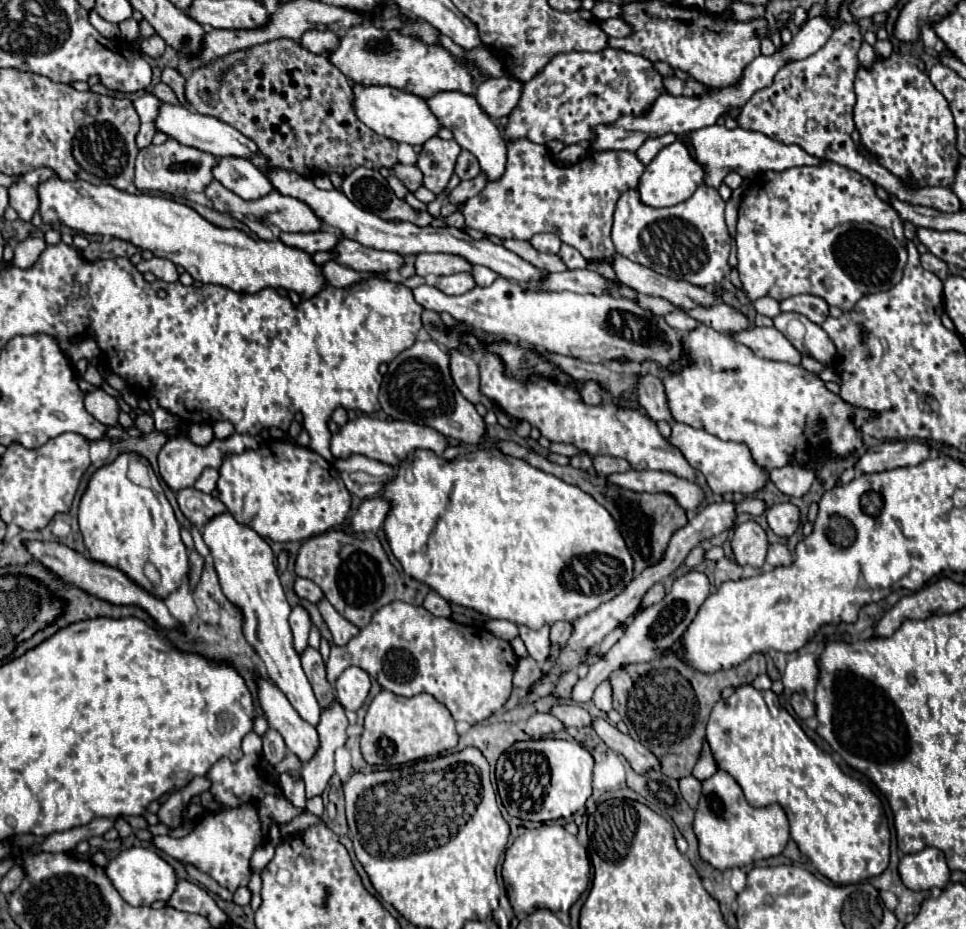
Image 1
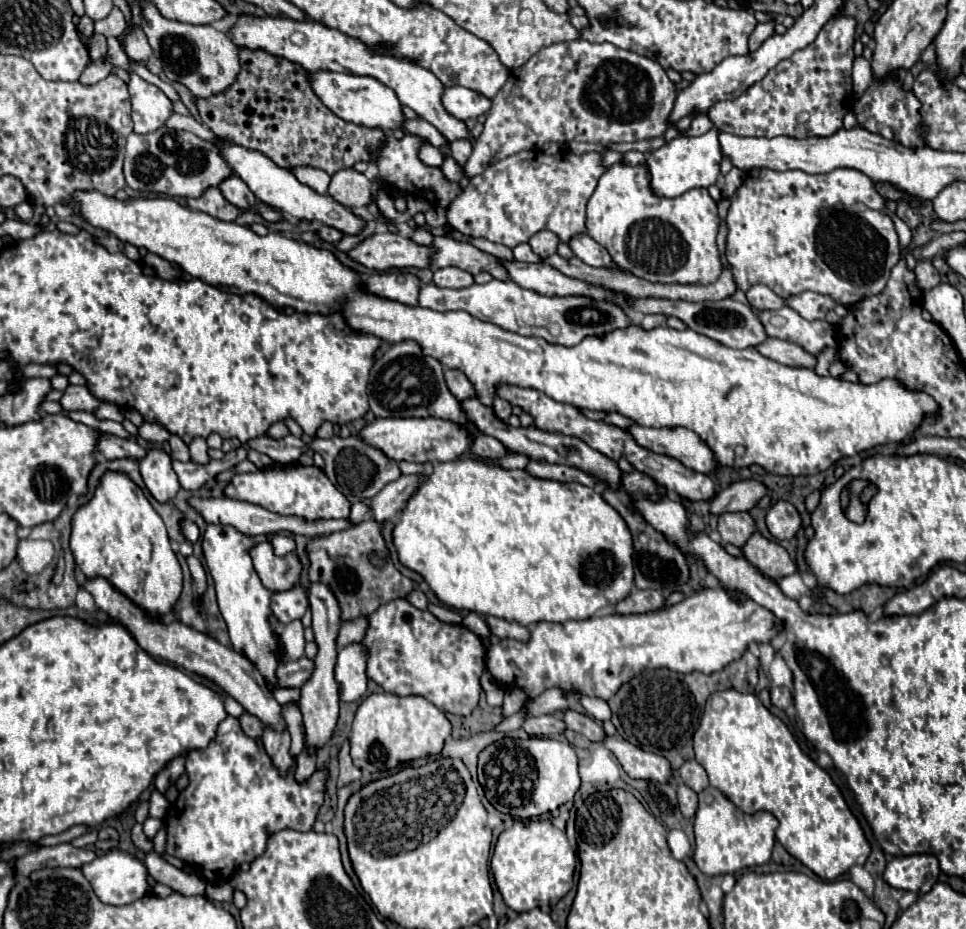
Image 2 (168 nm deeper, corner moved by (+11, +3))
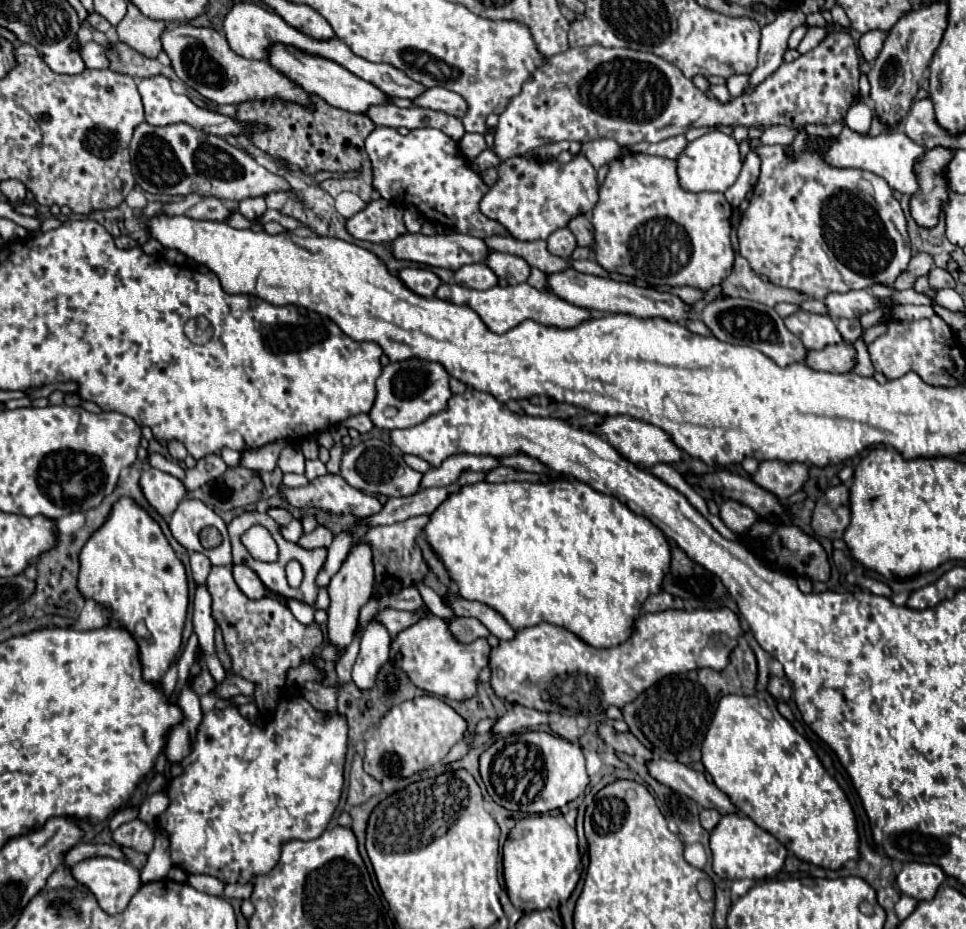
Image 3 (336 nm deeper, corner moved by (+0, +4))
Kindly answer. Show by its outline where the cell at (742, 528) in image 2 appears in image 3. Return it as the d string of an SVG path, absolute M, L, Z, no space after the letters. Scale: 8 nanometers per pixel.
M723 499L719 505L719 517L723 519L723 523L733 531L733 533L745 533L755 521L757 515L751 507L733 501L733 499Z

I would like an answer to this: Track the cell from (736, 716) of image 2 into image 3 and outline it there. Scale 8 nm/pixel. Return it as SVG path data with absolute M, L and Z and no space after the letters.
M725 695L713 715L711 727L701 745L701 763L713 777L713 783L731 799L731 803L759 827L775 835L797 859L825 867L841 869L849 859L857 859L857 825L853 809L837 785L823 769L813 747L795 731L795 727L770 711L767 703L755 695Z

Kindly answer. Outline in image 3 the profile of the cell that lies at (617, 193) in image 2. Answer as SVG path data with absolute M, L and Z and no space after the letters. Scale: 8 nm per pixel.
M625 153L621 157L617 157L615 161L609 163L609 171L605 177L605 183L599 191L599 201L591 211L591 225L593 225L593 257L595 261L607 269L609 273L619 273L619 275L627 275L633 279L641 279L645 283L651 285L671 285L671 287L695 287L701 291L707 291L711 285L719 285L729 271L733 269L733 247L731 247L731 215L733 215L733 207L729 205L729 201L725 199L723 193L691 193L685 191L679 181L677 181L677 161L675 159L665 159L665 157L657 157L657 155L643 155L643 153Z

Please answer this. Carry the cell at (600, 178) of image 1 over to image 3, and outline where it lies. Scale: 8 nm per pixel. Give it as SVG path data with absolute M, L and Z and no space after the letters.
M575 155L571 163L557 163L555 159L551 161L537 161L537 159L521 159L521 157L509 157L505 159L499 167L499 181L497 185L491 187L491 191L483 197L481 201L481 211L489 217L499 221L503 227L509 229L509 233L515 239L547 239L555 229L565 227L565 223L579 213L589 213L595 203L597 203L597 195L599 195L599 185L597 185L597 169L583 157L583 155Z

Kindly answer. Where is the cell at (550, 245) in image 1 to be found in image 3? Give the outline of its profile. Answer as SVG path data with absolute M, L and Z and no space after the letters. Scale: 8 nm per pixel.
M563 227L563 229L557 229L555 233L549 235L547 245L549 245L549 251L553 255L569 259L571 253L575 251L575 247L577 247L577 241L575 241L575 235L567 227Z

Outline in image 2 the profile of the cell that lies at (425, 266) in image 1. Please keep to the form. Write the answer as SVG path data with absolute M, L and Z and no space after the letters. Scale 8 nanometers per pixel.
M436 236L432 242L432 256L430 256L430 270L456 266L470 274L478 274L482 270L490 272L498 280L506 280L506 270L498 262L496 256L490 256L486 252L478 252L472 244L458 244L456 240L450 240L450 236Z

